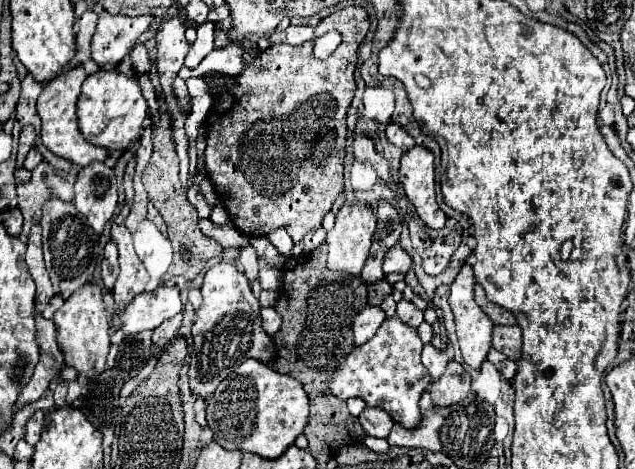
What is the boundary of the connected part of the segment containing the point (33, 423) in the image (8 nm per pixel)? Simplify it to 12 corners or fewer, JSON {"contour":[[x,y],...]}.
{"contour":[[36,411],[26,423],[26,443],[36,445],[42,433],[44,411]]}

